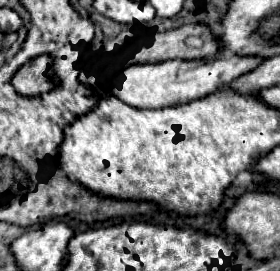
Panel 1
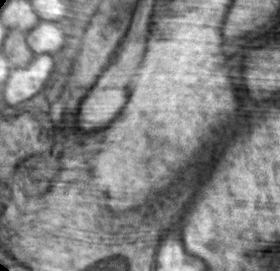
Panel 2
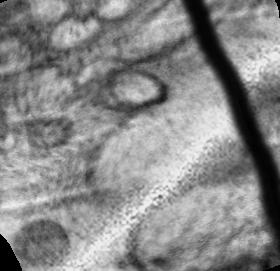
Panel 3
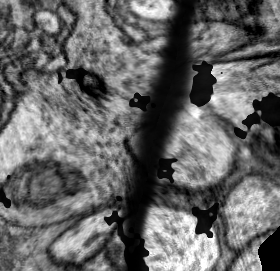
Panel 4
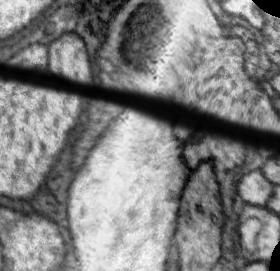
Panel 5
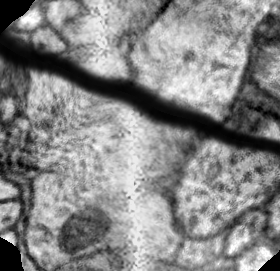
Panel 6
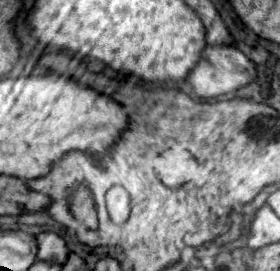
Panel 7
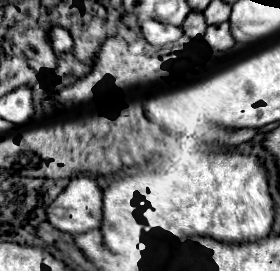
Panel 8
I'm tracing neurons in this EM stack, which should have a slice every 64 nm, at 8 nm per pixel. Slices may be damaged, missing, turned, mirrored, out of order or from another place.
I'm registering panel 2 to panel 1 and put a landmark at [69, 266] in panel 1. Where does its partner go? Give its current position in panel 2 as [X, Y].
[208, 266]

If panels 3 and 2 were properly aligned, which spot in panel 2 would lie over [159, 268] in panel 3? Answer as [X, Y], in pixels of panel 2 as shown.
[216, 255]

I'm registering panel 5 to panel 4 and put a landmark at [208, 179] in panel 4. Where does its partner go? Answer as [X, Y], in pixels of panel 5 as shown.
[71, 201]

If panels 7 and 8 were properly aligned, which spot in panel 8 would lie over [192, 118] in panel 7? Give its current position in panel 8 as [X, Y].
[82, 153]

